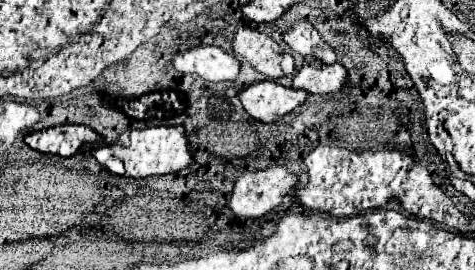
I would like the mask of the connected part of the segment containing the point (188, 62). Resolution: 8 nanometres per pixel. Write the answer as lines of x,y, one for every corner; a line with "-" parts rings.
197,46
197,48
187,50
185,54
177,54
173,58
173,66
179,74
197,74
197,76
201,76
203,80
209,80
209,82
235,80
239,70
241,70
241,62
233,54
227,54
225,50
221,50
217,46

